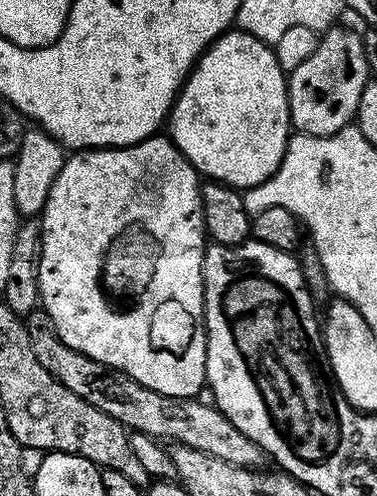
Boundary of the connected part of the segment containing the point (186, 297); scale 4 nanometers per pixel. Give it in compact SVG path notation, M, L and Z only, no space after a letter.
M156 134L142 140L136 144L131 144L128 148L92 148L90 150L79 150L74 154L68 155L64 159L61 170L57 174L57 178L53 178L53 186L49 190L49 198L45 202L41 213L41 239L39 242L39 299L41 301L42 311L49 314L49 318L53 322L53 326L57 330L57 334L61 338L61 342L65 342L65 346L69 346L73 350L77 350L81 354L85 354L91 360L96 360L109 368L115 368L119 372L123 372L129 378L133 378L137 382L141 382L141 386L149 386L149 390L157 390L157 394L165 394L166 396L190 396L192 398L200 395L199 391L204 391L205 381L207 379L207 371L205 370L205 362L207 361L207 325L205 323L205 313L203 311L203 254L205 251L205 229L203 226L203 198L201 195L201 177L195 171L185 158L185 154L181 154L181 150L166 135Z

